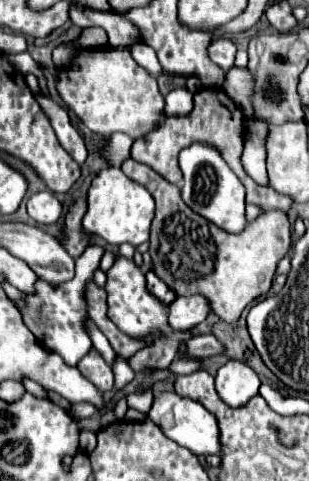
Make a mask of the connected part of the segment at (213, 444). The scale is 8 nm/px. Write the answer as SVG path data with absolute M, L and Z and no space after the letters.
M161 393L155 397L153 407L149 411L149 419L161 427L161 431L179 443L181 447L187 447L195 455L219 455L221 443L219 443L219 425L217 419L197 401L179 397L177 393Z

